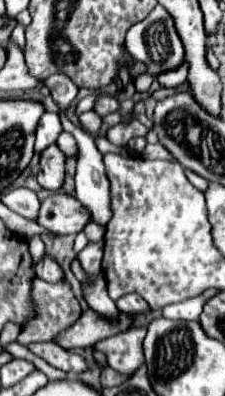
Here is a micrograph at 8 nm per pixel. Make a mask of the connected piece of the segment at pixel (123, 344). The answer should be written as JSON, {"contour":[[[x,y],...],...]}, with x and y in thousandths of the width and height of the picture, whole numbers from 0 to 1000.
{"contour":[[[587,823],[516,848],[471,854],[427,879],[480,899],[480,924],[498,924],[533,944],[587,949],[640,919],[631,894],[640,848],[649,848],[640,823]]]}

